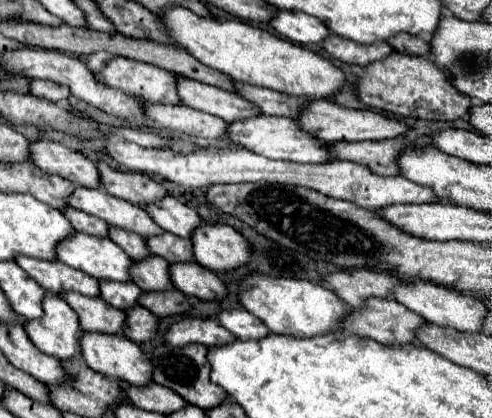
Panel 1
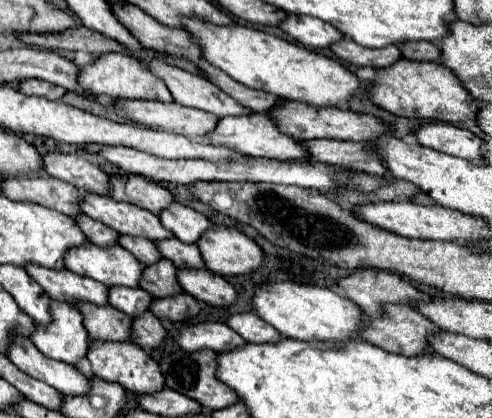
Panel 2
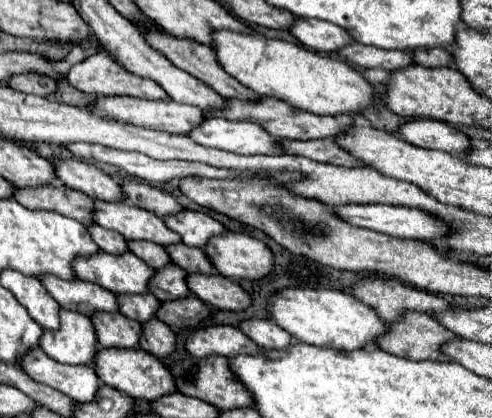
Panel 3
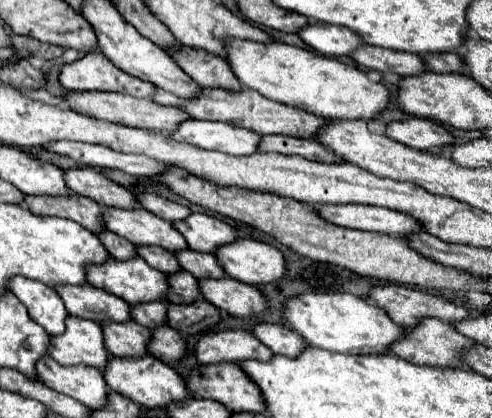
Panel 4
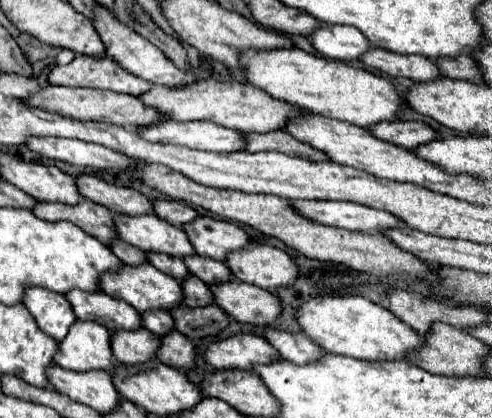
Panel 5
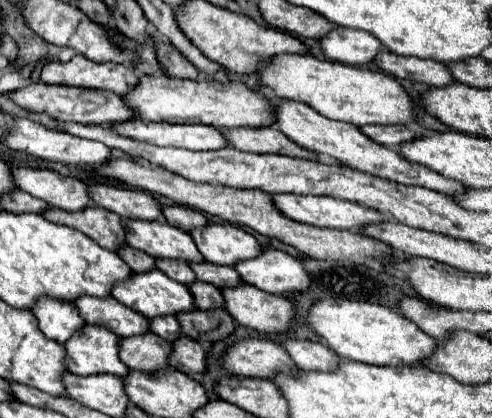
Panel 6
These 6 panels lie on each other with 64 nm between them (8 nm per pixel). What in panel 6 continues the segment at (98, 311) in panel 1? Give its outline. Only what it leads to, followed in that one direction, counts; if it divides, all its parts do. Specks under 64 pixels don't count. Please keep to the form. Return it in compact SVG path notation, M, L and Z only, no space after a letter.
M156 334L146 336L130 336L120 342L120 360L138 372L158 372L170 368L168 360L172 356L172 344Z

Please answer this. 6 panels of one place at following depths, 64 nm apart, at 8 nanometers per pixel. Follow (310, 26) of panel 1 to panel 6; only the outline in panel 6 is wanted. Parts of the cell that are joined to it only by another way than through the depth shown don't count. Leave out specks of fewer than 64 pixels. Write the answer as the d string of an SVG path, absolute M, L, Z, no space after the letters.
M336 28L324 36L320 44L328 58L350 66L370 64L380 52L384 52L384 46L376 36L352 28Z

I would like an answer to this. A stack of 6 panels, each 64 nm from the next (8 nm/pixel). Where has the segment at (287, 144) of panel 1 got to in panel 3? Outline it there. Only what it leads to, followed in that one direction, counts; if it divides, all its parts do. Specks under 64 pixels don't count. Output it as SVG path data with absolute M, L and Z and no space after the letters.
M210 118L204 120L204 124L200 124L198 128L192 128L192 132L188 132L186 136L208 148L220 148L234 154L282 154L278 146L278 138L272 138L270 134L266 134L262 126L252 122L230 122L224 118Z

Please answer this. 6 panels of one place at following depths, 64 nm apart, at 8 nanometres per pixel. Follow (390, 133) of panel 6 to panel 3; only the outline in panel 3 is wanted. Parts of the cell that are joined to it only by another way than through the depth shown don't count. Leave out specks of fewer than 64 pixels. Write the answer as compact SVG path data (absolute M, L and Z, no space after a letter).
M408 120L398 128L398 136L404 138L406 142L428 148L428 150L442 150L442 152L454 152L454 154L464 154L468 146L468 138L458 132L456 128L436 122L436 120Z

